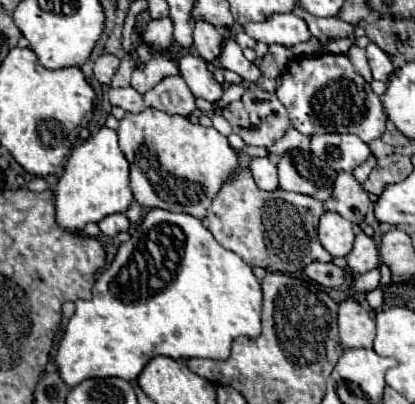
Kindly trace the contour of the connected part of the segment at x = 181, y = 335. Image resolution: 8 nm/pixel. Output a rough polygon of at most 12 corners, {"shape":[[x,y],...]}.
{"shape":[[150,209],[76,301],[68,387],[228,359],[262,287],[200,219]]}

